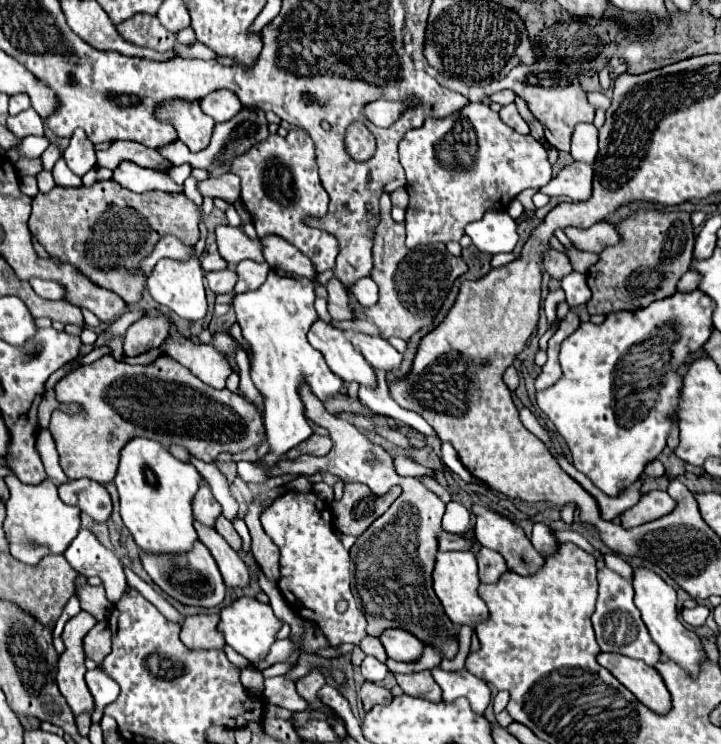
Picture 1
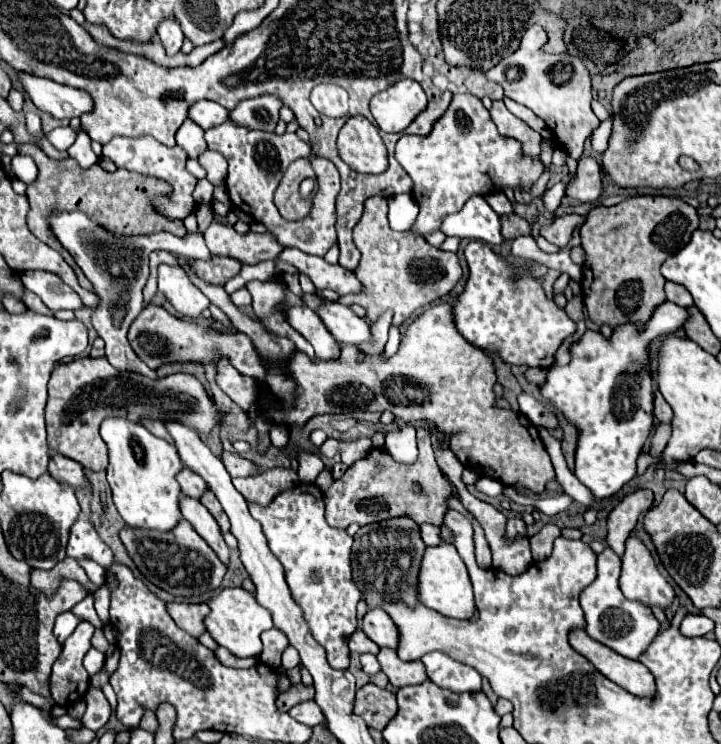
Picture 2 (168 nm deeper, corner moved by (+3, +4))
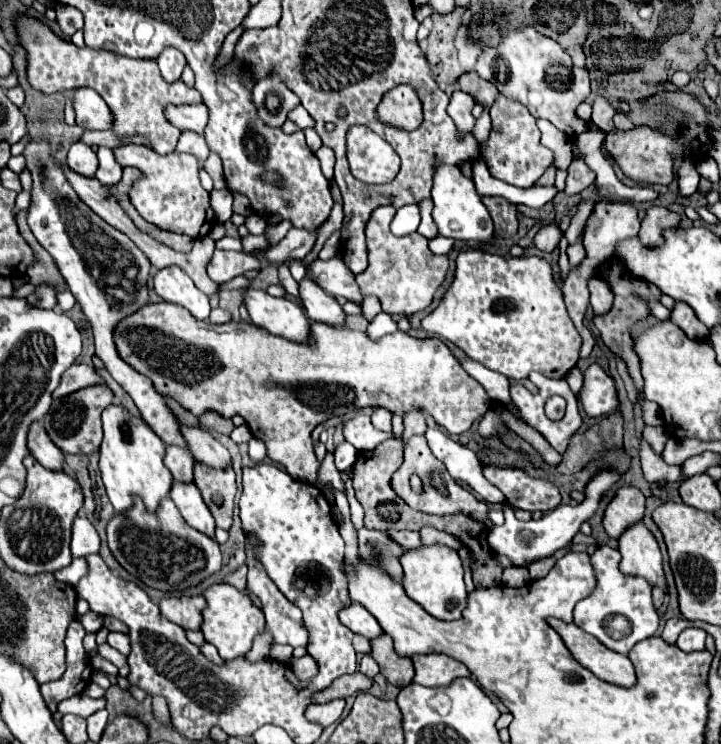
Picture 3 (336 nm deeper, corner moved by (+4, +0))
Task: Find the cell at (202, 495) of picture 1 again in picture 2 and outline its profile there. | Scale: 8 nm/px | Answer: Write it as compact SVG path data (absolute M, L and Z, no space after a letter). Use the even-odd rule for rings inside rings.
M184 467L184 469L180 471L180 477L176 477L176 479L178 479L178 483L180 483L180 487L182 487L182 493L184 493L186 497L200 499L200 497L208 491L206 481L204 481L200 475L196 475L194 471L190 471L188 467Z

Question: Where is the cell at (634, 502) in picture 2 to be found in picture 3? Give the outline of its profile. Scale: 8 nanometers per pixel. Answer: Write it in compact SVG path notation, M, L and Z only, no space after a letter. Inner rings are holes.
M619 487L615 497L605 509L603 527L609 537L619 537L629 525L643 519L645 513L645 495L637 487Z

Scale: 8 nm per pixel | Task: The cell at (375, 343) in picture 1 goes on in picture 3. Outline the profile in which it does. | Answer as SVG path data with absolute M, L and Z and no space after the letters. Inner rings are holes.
M303 277L299 281L299 299L311 321L321 321L335 327L343 325L345 315L343 315L341 305L309 277Z

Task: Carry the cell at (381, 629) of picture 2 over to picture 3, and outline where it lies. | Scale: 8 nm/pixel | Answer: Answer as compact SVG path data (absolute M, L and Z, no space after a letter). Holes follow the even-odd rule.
M351 603L351 607L345 607L339 613L339 619L353 633L363 635L367 639L375 639L375 637L379 637L383 633L383 629L375 621L375 617L363 605L359 605L359 603Z

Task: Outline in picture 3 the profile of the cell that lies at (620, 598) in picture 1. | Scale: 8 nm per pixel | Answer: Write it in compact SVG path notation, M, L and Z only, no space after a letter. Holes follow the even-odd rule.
M607 545L597 547L597 551L591 555L591 565L593 565L593 571L595 571L597 585L587 599L581 599L575 605L573 623L577 627L581 627L583 631L591 633L593 637L597 637L605 647L627 655L633 649L635 643L655 635L655 631L659 627L659 615L657 615L657 611L653 607L653 601L651 601L649 583L643 577L621 573L619 561L621 561L619 551L611 549ZM617 615L621 615L627 621L625 629L613 629L613 621L615 621Z

